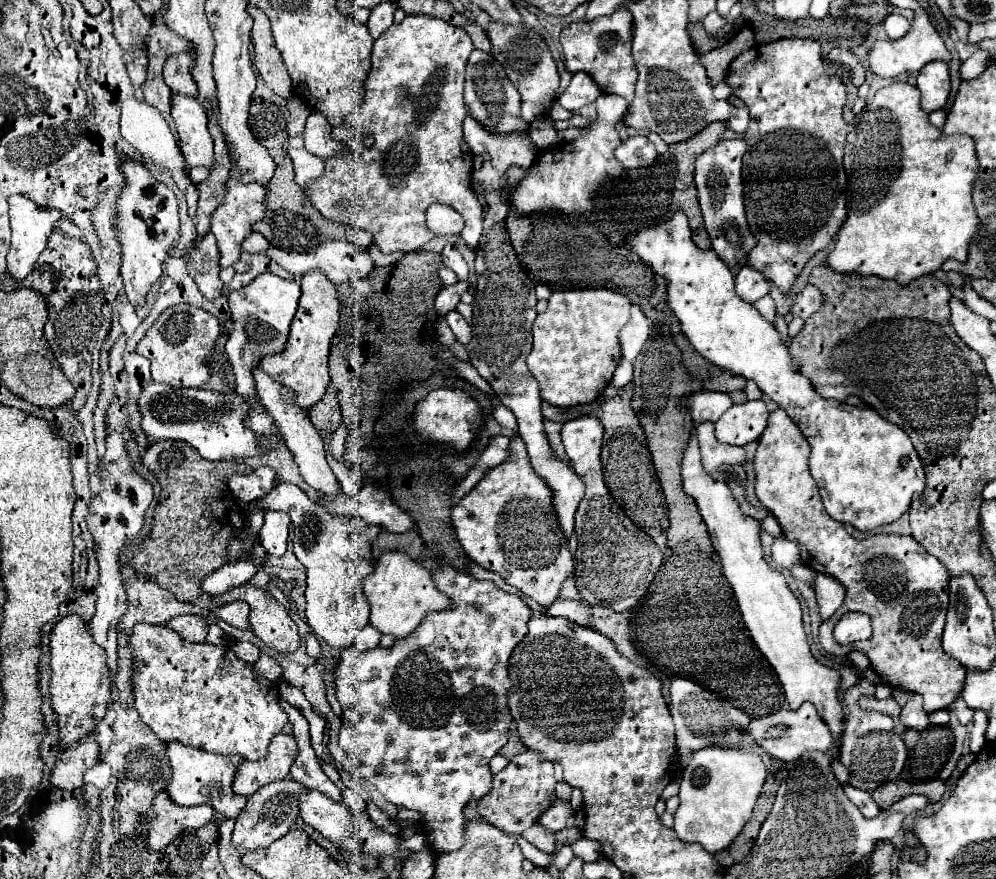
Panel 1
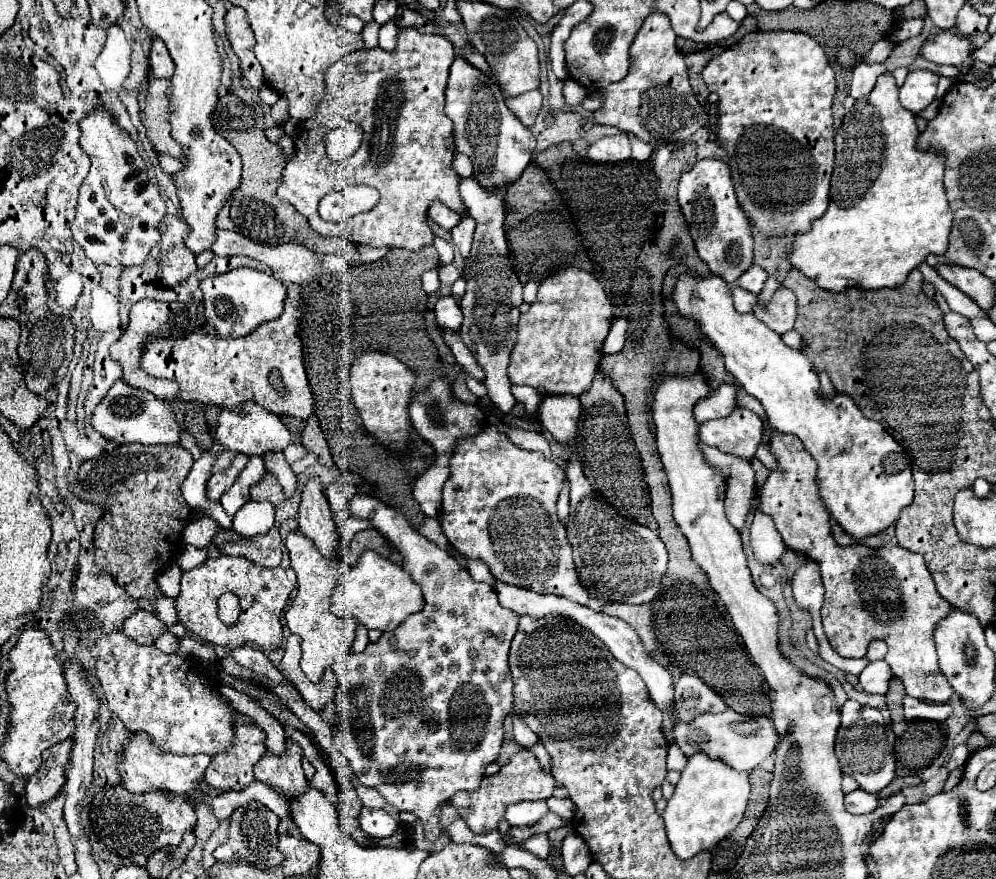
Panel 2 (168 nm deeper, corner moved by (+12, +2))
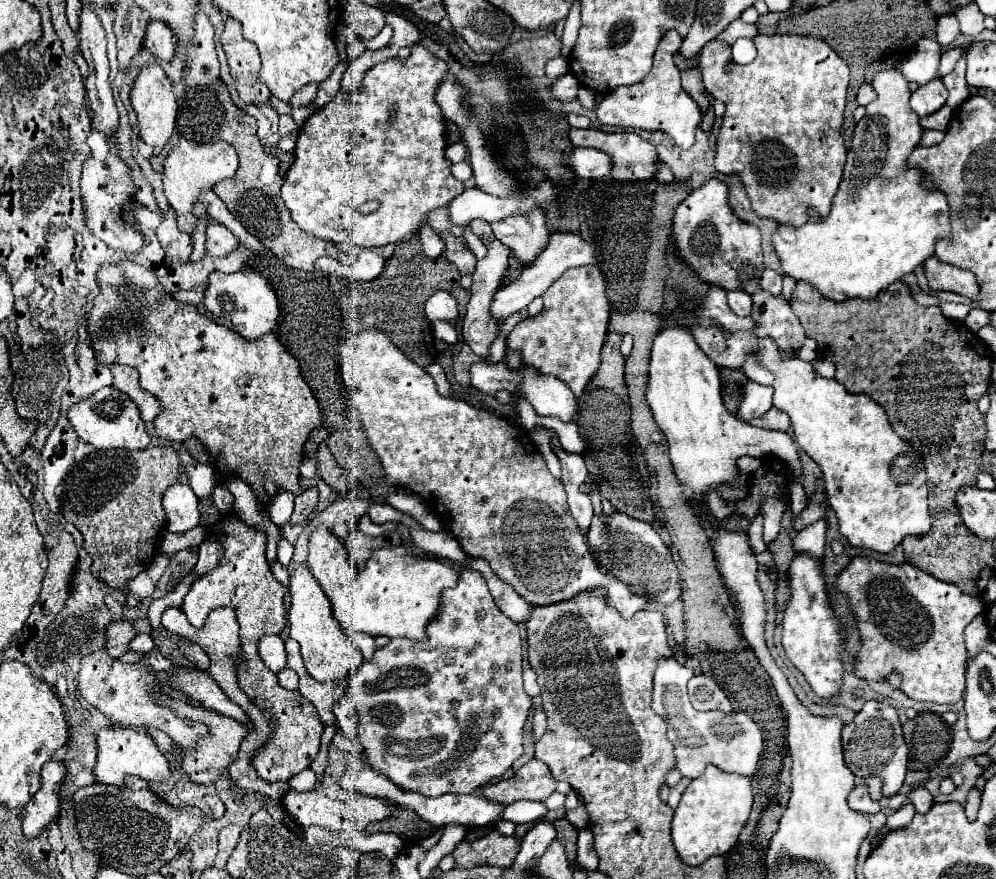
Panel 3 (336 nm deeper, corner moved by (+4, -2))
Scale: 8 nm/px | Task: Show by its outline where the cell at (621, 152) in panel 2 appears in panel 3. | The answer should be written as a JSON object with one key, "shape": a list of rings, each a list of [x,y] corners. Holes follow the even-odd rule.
{"shape":[[[574,148],[568,158],[564,158],[564,166],[572,168],[572,172],[586,180],[602,180],[608,176],[612,164],[610,156],[592,148]]]}

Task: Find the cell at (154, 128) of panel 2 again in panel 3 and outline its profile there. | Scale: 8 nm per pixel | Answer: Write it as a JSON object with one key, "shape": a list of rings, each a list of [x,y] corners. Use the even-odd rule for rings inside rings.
{"shape":[[[150,64],[142,68],[136,76],[136,80],[130,86],[130,102],[138,118],[138,134],[140,138],[152,148],[152,154],[160,154],[164,144],[174,132],[174,122],[176,122],[176,110],[178,110],[178,100],[172,92],[172,82],[158,64]]]}

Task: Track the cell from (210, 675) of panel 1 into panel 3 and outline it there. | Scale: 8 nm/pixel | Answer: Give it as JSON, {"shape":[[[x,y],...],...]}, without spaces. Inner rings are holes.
{"shape":[[[102,648],[102,650],[82,658],[78,676],[80,676],[78,688],[80,688],[82,696],[94,708],[98,708],[102,714],[106,714],[112,722],[116,722],[120,726],[136,726],[136,728],[154,726],[154,728],[166,732],[182,748],[194,748],[198,738],[208,734],[208,730],[204,730],[202,724],[190,724],[190,722],[178,718],[176,714],[172,714],[170,708],[158,706],[152,700],[150,694],[156,690],[162,690],[162,684],[158,684],[156,676],[140,664],[122,664],[120,660],[110,658],[108,652]]]}

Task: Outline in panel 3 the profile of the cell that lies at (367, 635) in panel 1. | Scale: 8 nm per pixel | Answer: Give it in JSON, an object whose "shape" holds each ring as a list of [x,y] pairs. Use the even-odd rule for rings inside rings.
{"shape":[[[356,632],[356,634],[352,636],[352,642],[360,648],[360,652],[362,652],[362,656],[364,656],[364,660],[366,660],[366,662],[368,662],[368,660],[372,658],[372,654],[376,652],[374,638],[372,638],[372,636],[368,636],[368,634],[360,634],[360,632]]]}

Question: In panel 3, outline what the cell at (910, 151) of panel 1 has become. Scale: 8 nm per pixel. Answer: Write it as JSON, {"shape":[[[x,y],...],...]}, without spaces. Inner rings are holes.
{"shape":[[[888,68],[888,70],[880,70],[874,74],[874,80],[872,80],[872,88],[876,90],[878,98],[874,102],[870,102],[866,106],[866,116],[856,124],[856,130],[854,130],[854,140],[852,140],[852,148],[848,150],[848,156],[846,156],[846,164],[844,164],[844,174],[842,174],[842,182],[840,182],[840,188],[832,200],[832,210],[826,218],[820,218],[818,214],[814,214],[812,210],[808,212],[808,222],[804,226],[778,226],[778,230],[772,232],[772,246],[780,258],[780,264],[782,264],[782,270],[786,276],[794,278],[796,282],[808,282],[810,286],[816,286],[816,290],[820,290],[820,294],[828,300],[834,300],[834,302],[844,302],[848,298],[862,298],[862,300],[872,300],[878,296],[880,290],[884,290],[888,284],[894,284],[898,282],[902,276],[910,274],[916,266],[920,266],[926,258],[930,258],[934,254],[934,244],[938,238],[942,236],[948,236],[950,234],[950,210],[948,210],[948,200],[946,196],[940,192],[940,190],[926,190],[920,182],[922,178],[922,172],[920,170],[908,170],[906,168],[906,158],[910,156],[910,152],[918,146],[920,142],[920,136],[922,136],[922,128],[920,128],[920,118],[912,112],[908,100],[910,100],[910,88],[908,88],[908,80],[902,76],[902,72],[898,68]]]}

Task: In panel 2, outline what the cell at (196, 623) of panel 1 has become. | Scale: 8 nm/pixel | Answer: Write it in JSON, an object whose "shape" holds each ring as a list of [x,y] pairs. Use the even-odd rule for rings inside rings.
{"shape":[[[138,610],[124,622],[124,634],[140,644],[154,644],[154,640],[164,632],[168,632],[168,624],[162,622],[154,612]]]}

